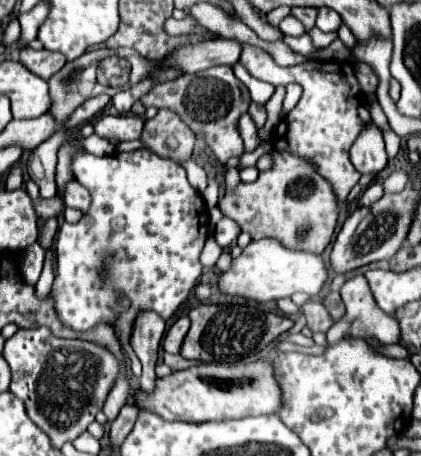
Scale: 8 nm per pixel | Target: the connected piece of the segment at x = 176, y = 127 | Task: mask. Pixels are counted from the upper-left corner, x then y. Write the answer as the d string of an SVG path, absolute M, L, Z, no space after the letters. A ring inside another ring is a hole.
M161 108L153 120L145 122L141 142L161 158L183 162L193 154L195 134L185 122L181 122L177 114L167 108ZM171 140L175 142L175 148L171 146Z

